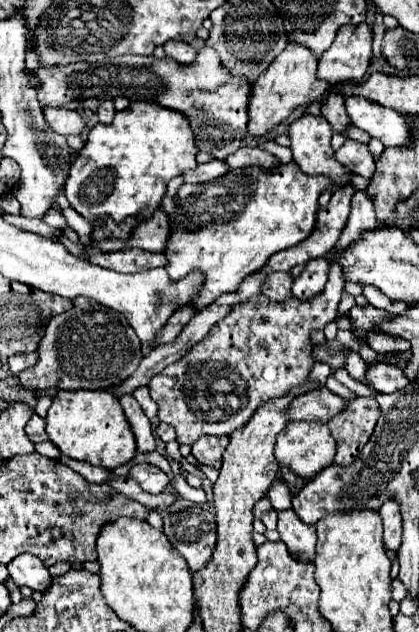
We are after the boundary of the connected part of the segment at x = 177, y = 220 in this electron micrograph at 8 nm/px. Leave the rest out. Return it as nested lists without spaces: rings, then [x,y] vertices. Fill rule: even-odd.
[[[279,162],[277,166],[273,166],[273,168],[269,168],[269,170],[265,170],[265,168],[245,168],[245,174],[241,174],[241,168],[239,168],[239,170],[229,170],[227,174],[223,174],[223,176],[211,180],[211,182],[205,182],[205,184],[183,184],[183,186],[179,188],[179,192],[177,192],[175,212],[169,214],[169,218],[171,218],[171,238],[169,238],[167,250],[165,250],[167,260],[169,260],[169,264],[167,264],[165,268],[167,268],[169,276],[171,276],[171,280],[179,280],[179,278],[183,278],[187,272],[191,272],[191,270],[203,270],[203,272],[205,272],[205,276],[207,276],[207,278],[205,278],[205,286],[203,286],[199,298],[195,298],[195,306],[197,306],[199,310],[205,308],[207,304],[211,304],[219,294],[237,290],[239,282],[241,282],[245,276],[253,274],[255,270],[261,270],[261,266],[265,266],[265,262],[267,262],[267,258],[269,258],[271,254],[275,254],[275,252],[279,252],[279,250],[287,250],[287,248],[291,248],[291,246],[297,246],[299,242],[303,242],[305,238],[311,236],[311,232],[315,230],[315,224],[317,224],[317,212],[319,212],[317,200],[319,200],[319,194],[325,192],[325,190],[333,190],[333,188],[335,188],[335,182],[333,182],[333,180],[329,180],[327,176],[307,176],[307,174],[303,174],[303,172],[299,170],[299,166],[297,166],[295,162],[289,162],[289,164],[281,164],[281,162]]]

